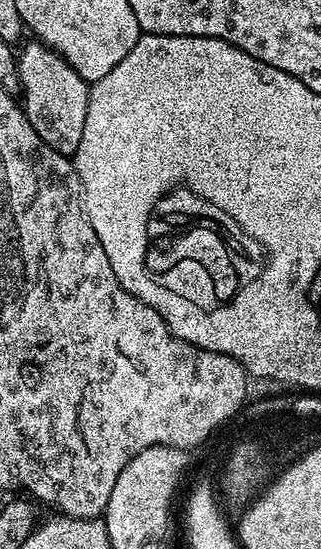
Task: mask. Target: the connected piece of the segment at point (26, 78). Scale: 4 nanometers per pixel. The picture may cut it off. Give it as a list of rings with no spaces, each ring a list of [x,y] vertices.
[[[37,39],[21,50],[17,50],[18,83],[20,86],[20,104],[26,111],[28,123],[32,123],[32,131],[52,147],[60,155],[73,158],[80,147],[80,135],[84,135],[84,119],[88,116],[88,99],[90,85],[63,59],[59,53],[49,49]]]

